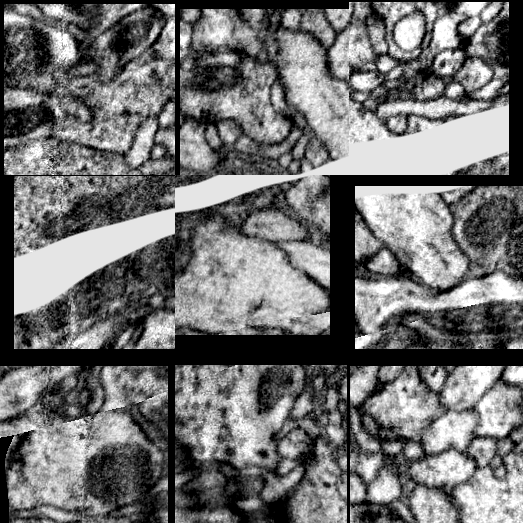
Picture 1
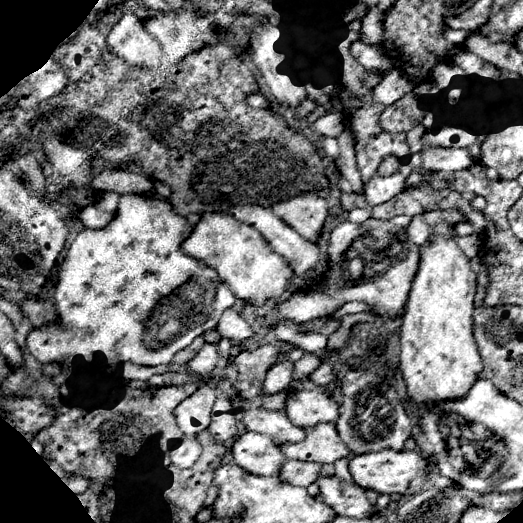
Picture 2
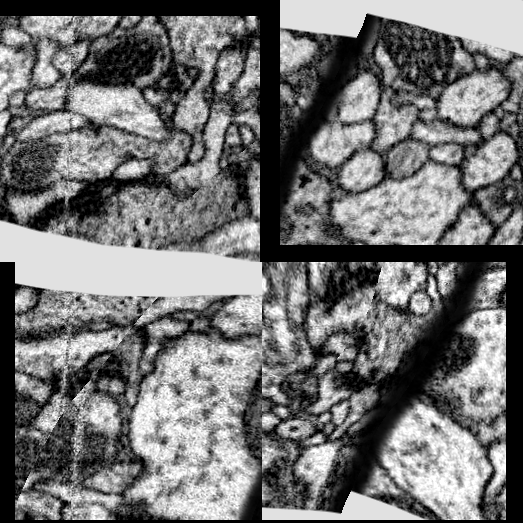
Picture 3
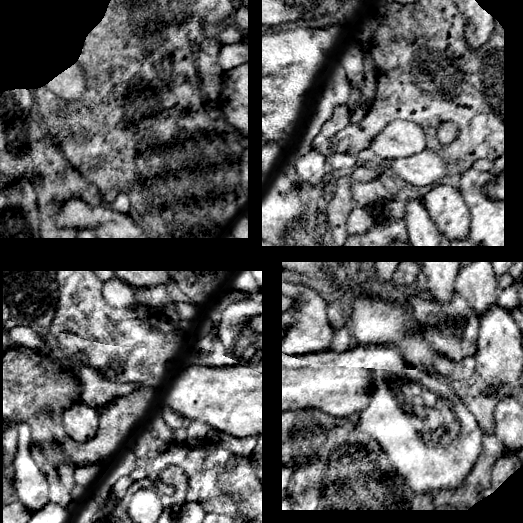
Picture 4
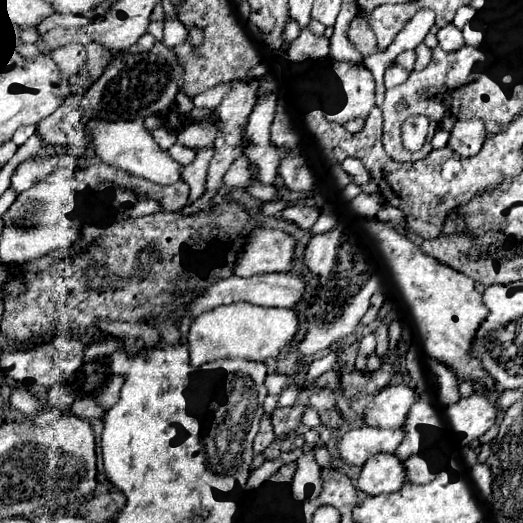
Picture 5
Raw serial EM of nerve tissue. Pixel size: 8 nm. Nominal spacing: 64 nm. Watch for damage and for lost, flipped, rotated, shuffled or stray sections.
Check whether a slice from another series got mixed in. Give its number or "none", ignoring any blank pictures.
none

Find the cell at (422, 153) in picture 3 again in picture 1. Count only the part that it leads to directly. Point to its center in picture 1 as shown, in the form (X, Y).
(482, 449)

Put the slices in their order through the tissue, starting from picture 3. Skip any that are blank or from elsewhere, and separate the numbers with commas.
3, 5, 2, 4, 1

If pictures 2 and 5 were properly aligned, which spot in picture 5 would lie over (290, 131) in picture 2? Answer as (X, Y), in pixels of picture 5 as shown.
(205, 203)

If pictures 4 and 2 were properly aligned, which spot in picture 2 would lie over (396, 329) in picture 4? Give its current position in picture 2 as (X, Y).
(382, 367)

